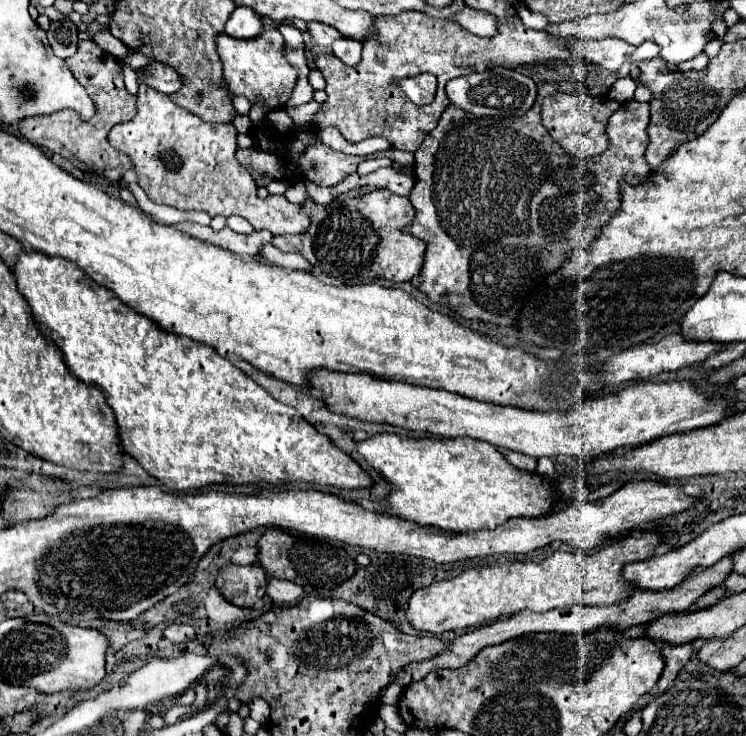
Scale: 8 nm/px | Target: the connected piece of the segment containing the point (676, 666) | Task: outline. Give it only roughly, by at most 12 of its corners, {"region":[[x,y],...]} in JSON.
{"region":[[698,642],[662,646],[664,670],[656,694],[666,692],[670,682],[690,660]]}

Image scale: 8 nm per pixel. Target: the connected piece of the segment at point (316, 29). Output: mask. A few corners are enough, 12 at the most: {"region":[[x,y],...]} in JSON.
{"region":[[308,22],[308,36],[324,48],[340,38],[322,22]]}

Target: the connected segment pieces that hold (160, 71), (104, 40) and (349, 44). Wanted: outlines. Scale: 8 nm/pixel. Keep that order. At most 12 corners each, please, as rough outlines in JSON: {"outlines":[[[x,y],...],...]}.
{"outlines":[[[146,66],[146,82],[154,90],[174,94],[182,76],[172,66]],[[110,31],[98,32],[93,40],[104,52],[122,59],[130,50]],[[350,38],[336,40],[332,54],[344,64],[356,64],[362,44]]]}

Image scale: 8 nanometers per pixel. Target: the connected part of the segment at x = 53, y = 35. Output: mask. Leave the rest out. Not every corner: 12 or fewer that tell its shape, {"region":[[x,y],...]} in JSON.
{"region":[[54,22],[48,42],[66,60],[78,50],[78,30],[70,22]]}

